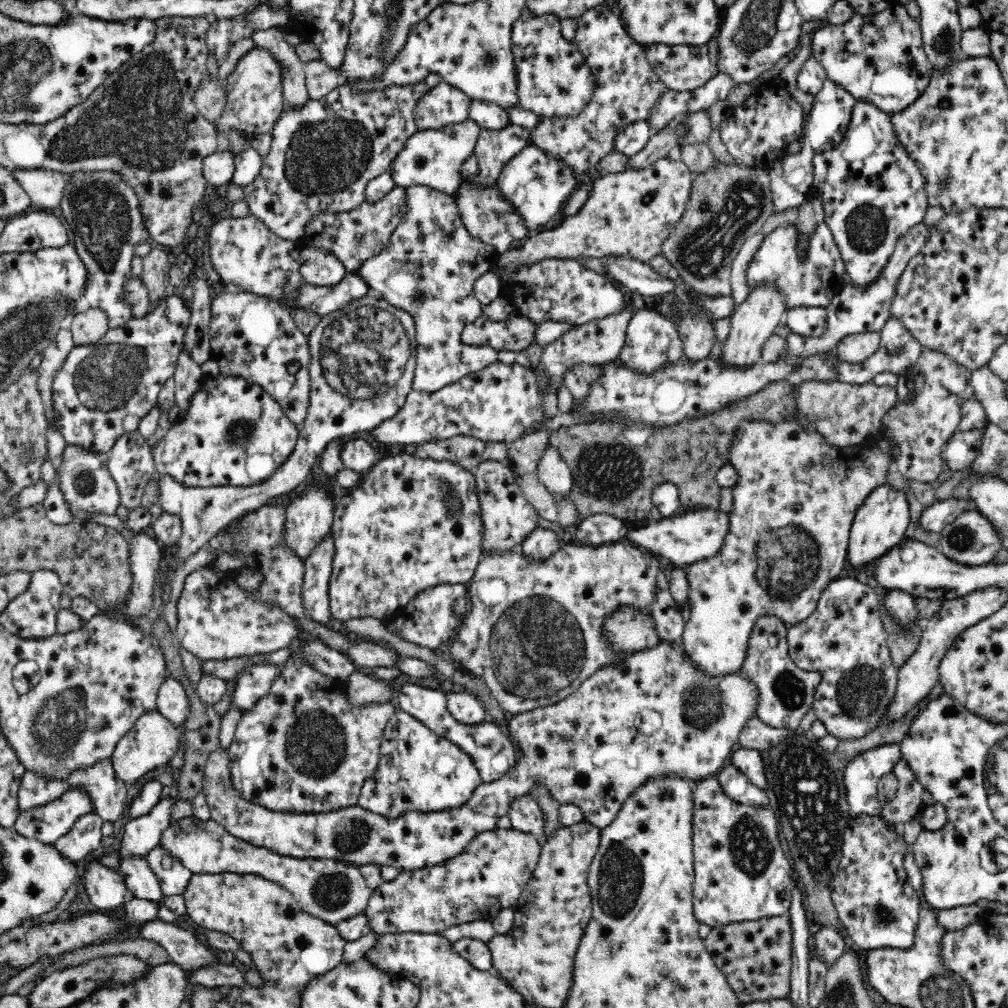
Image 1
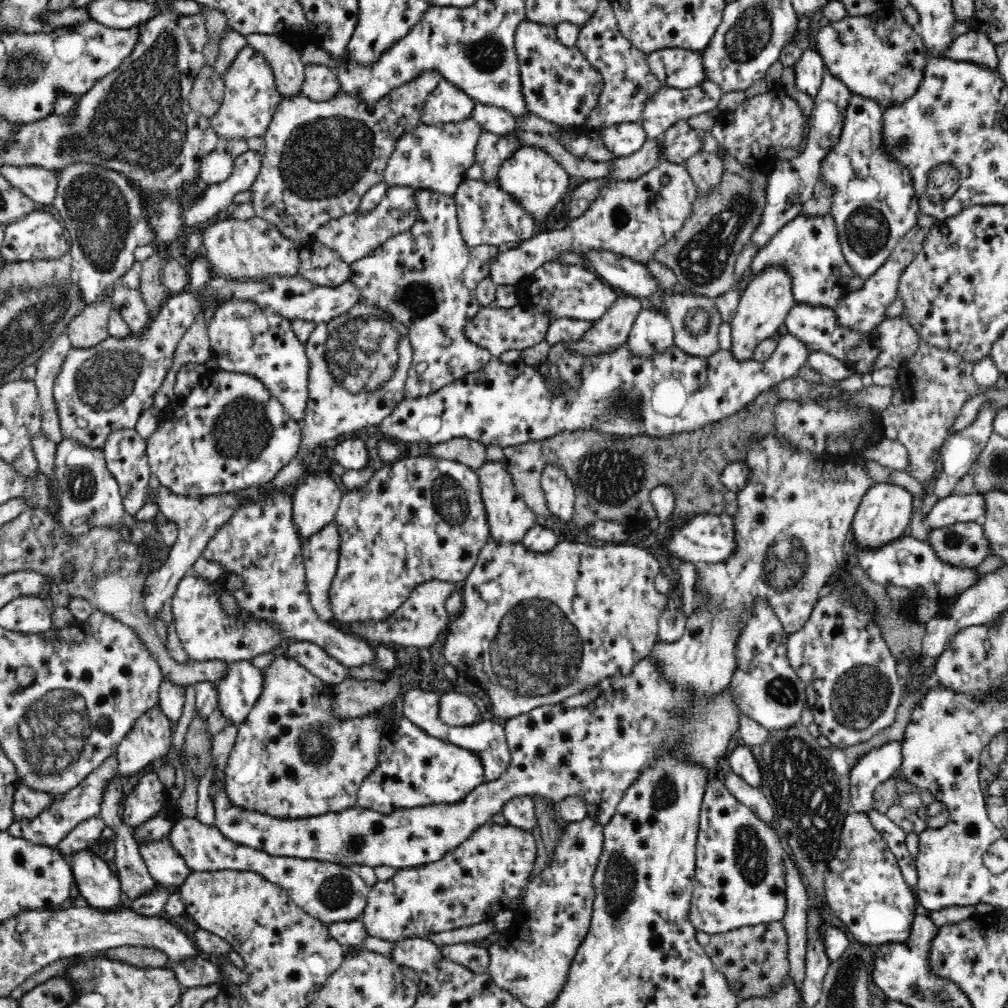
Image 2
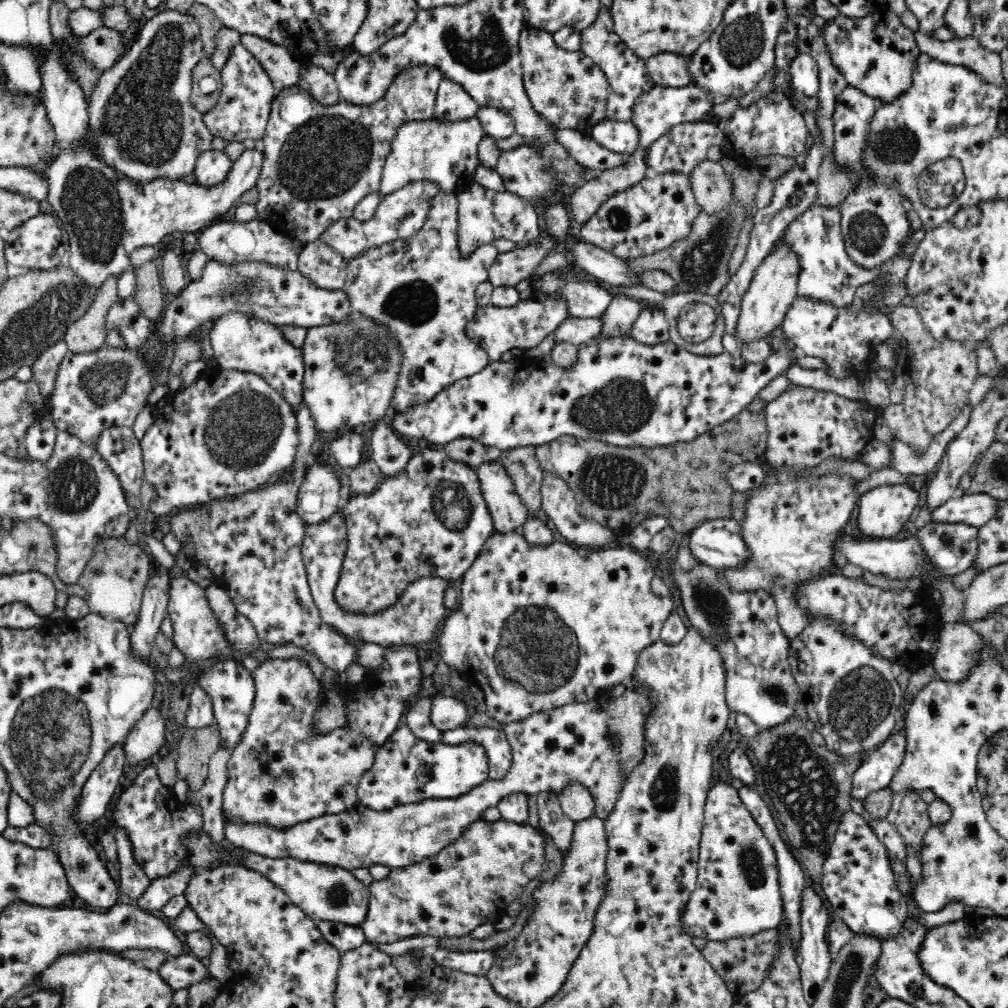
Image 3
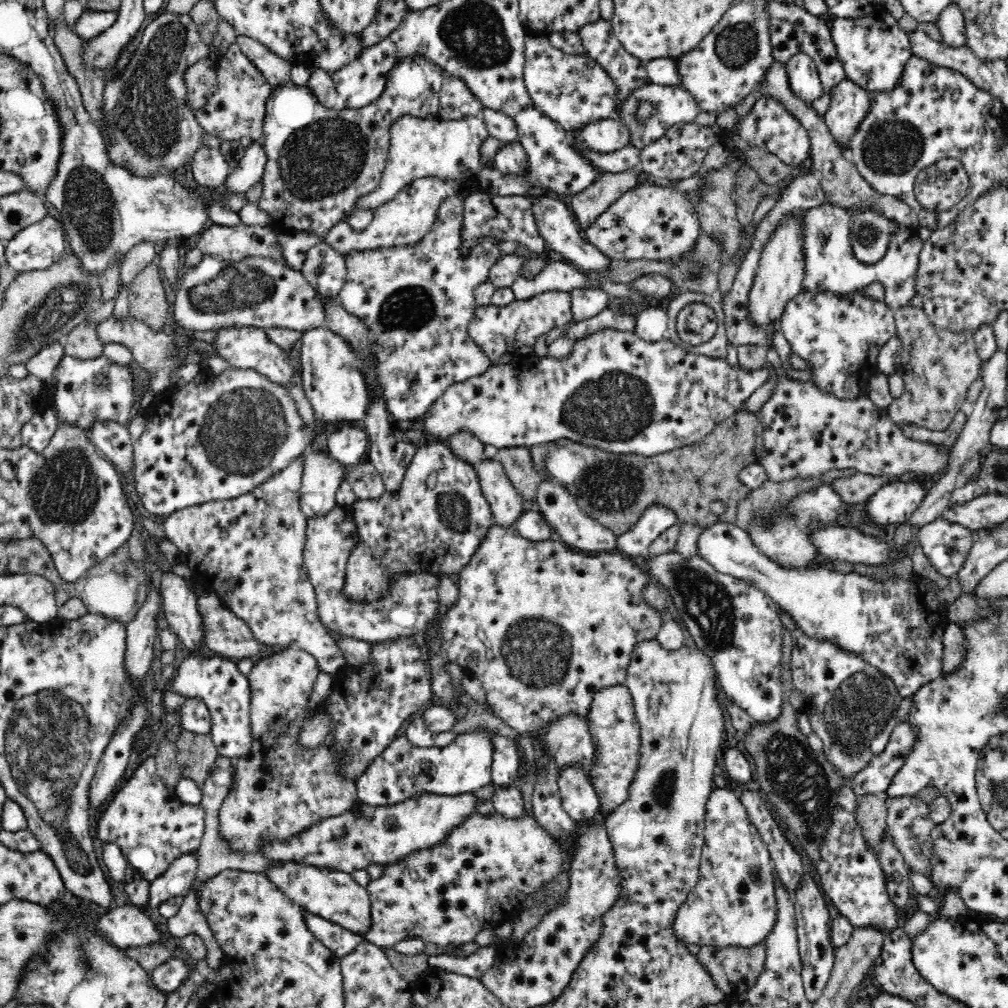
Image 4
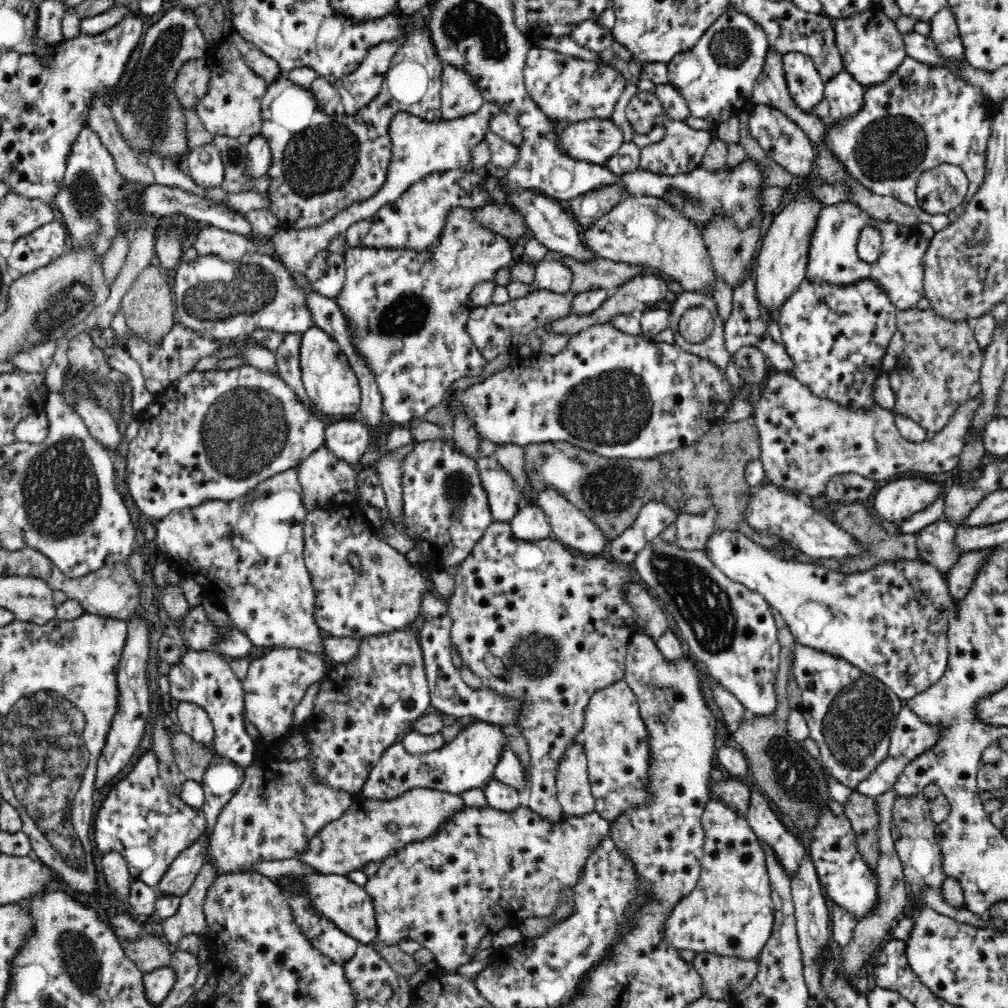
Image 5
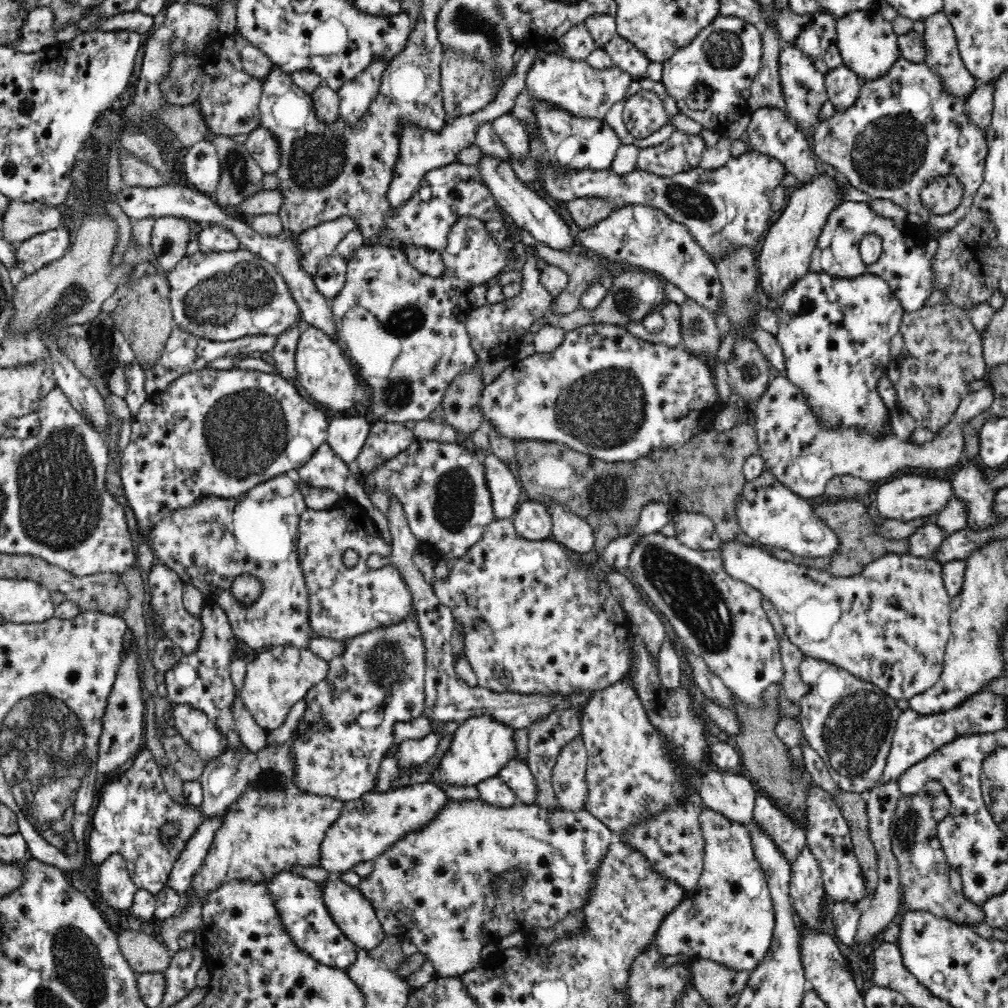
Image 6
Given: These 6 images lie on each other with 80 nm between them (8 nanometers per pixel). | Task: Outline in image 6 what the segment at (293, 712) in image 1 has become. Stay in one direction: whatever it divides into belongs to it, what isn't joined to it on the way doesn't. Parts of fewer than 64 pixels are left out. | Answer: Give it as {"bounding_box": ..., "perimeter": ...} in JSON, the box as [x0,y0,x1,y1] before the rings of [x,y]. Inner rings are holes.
{"bounding_box":[187,647,345,896],"perimeter":[[[272,647],[247,663],[246,678],[239,688],[239,697],[250,716],[266,733],[278,730],[285,724],[290,709],[313,686],[328,676],[329,661],[310,649],[298,647]],[[266,770],[254,784],[248,784],[227,810],[202,868],[196,874],[187,895],[205,896],[230,879],[272,880],[276,870],[300,863],[318,867],[320,842],[326,830],[345,810],[345,800],[311,794],[297,785],[297,772]]]}

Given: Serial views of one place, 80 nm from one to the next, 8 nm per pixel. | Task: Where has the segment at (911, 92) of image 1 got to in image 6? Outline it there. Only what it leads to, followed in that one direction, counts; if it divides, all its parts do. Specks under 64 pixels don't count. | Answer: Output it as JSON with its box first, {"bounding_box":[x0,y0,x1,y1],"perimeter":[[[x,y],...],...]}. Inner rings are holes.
{"bounding_box":[836,8,902,81],"perimeter":[[[875,8],[850,12],[836,21],[837,45],[847,66],[861,81],[878,80],[888,75],[890,68],[902,58],[898,47],[899,35],[894,32],[892,21],[882,17]]]}

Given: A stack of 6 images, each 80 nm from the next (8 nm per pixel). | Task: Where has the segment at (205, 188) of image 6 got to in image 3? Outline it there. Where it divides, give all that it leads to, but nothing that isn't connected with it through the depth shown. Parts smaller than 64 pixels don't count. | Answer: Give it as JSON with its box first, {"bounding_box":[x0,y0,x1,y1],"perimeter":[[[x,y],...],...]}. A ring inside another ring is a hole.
{"bounding_box":[193,149,232,187],"perimeter":[[[212,149],[202,152],[196,163],[193,181],[203,187],[218,184],[228,178],[232,165],[232,159],[224,151]]]}

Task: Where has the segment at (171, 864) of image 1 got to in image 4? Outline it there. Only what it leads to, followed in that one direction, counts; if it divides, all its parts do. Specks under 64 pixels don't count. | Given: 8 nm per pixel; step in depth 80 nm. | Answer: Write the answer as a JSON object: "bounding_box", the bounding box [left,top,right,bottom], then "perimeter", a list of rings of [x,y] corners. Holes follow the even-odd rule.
{"bounding_box":[97,757,206,882],"perimeter":[[[155,757],[146,758],[98,817],[97,835],[103,842],[120,846],[127,863],[152,882],[162,876],[174,860],[194,853],[205,832],[206,814],[198,804],[183,804],[177,795],[166,787],[157,773]]]}

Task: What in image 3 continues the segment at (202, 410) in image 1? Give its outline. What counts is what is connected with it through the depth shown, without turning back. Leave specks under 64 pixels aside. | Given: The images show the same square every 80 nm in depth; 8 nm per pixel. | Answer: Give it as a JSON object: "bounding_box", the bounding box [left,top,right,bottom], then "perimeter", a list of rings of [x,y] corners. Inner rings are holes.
{"bounding_box":[140,369,301,517],"perimeter":[[[205,369],[196,377],[194,384],[190,384],[186,390],[178,390],[170,396],[166,396],[167,404],[155,407],[154,425],[140,441],[142,445],[142,456],[144,457],[144,477],[146,482],[155,490],[156,497],[149,505],[149,509],[156,517],[169,513],[173,506],[190,506],[196,504],[211,503],[212,501],[224,498],[236,497],[253,489],[261,488],[277,479],[286,470],[298,463],[301,458],[298,456],[298,448],[301,442],[296,413],[290,410],[287,402],[276,392],[261,376],[250,372],[241,372],[229,369]]]}

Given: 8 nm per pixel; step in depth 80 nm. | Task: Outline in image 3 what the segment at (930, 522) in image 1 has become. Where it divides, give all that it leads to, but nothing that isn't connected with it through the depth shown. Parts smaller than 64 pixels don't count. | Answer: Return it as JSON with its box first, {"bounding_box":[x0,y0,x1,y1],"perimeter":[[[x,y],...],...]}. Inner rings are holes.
{"bounding_box":[931,493,996,527],"perimeter":[[[958,493],[931,511],[931,522],[981,527],[995,513],[996,501],[986,493]]]}

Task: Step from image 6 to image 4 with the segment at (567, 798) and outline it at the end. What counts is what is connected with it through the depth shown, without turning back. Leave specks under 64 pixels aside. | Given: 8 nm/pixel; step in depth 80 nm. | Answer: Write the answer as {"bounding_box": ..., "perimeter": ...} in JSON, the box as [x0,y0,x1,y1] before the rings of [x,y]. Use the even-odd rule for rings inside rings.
{"bounding_box":[557,767,600,822],"perimeter":[[[574,767],[567,769],[557,780],[563,810],[572,820],[586,822],[600,813],[600,799],[586,773]]]}

